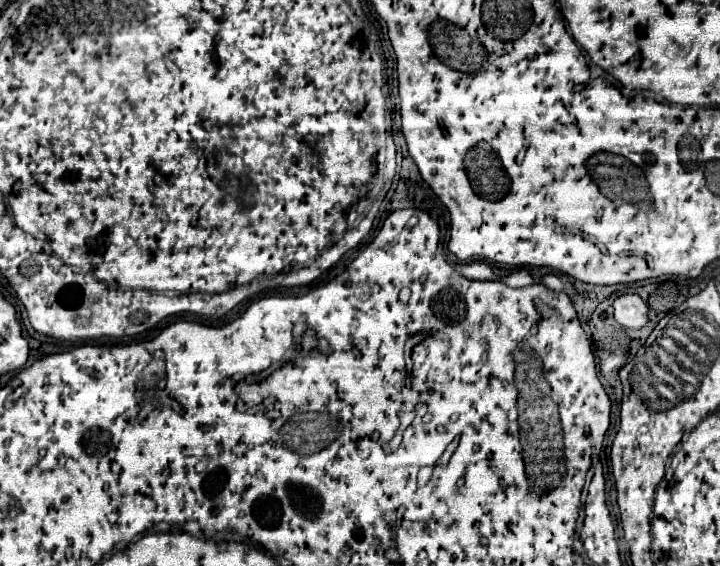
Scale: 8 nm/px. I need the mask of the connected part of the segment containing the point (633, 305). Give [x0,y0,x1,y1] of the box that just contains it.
[614,295,648,329]

